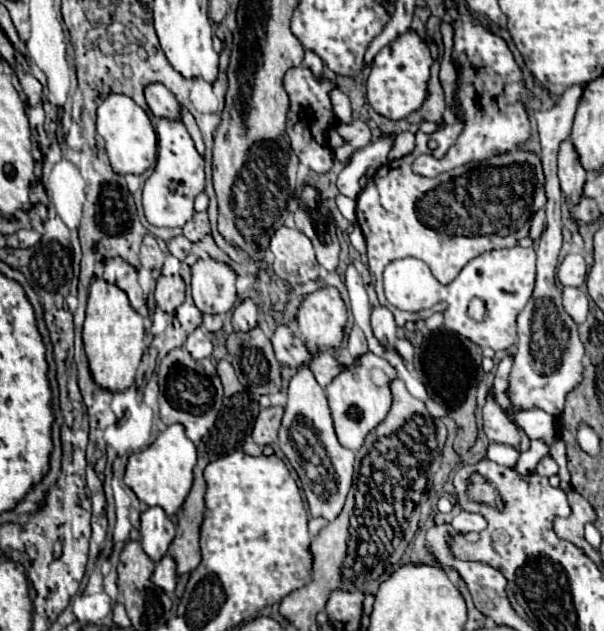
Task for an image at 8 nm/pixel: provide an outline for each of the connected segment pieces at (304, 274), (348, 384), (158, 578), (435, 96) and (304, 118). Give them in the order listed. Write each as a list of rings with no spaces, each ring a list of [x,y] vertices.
[[[280,227],[270,239],[270,251],[274,255],[274,271],[280,279],[290,285],[306,283],[318,277],[318,269],[314,269],[316,257],[310,239],[298,229]]]
[[[374,353],[362,355],[358,361],[352,363],[350,369],[342,371],[328,387],[328,405],[332,411],[334,419],[334,429],[336,437],[342,447],[350,451],[358,451],[366,439],[366,435],[380,423],[384,421],[386,413],[390,411],[392,395],[390,395],[390,381],[396,377],[396,369],[382,357]]]
[[[166,555],[166,557],[162,557],[162,561],[156,563],[154,583],[156,583],[160,589],[164,589],[166,593],[172,593],[172,591],[176,589],[178,573],[176,573],[176,561],[174,561],[174,557]]]
[[[436,61],[432,65],[432,81],[430,81],[430,97],[426,99],[426,103],[414,111],[406,121],[408,123],[422,123],[422,121],[440,121],[442,119],[442,113],[446,109],[446,103],[444,103],[444,91],[440,87],[440,81],[438,81],[438,67],[440,67],[440,61]]]
[[[298,65],[286,71],[284,75],[284,89],[290,97],[290,109],[288,109],[288,135],[292,141],[292,149],[298,155],[300,163],[308,165],[316,173],[326,173],[334,165],[334,153],[328,145],[328,131],[336,127],[338,117],[332,109],[330,91],[336,89],[336,83],[332,83],[328,77],[316,79],[312,71],[306,65]]]

